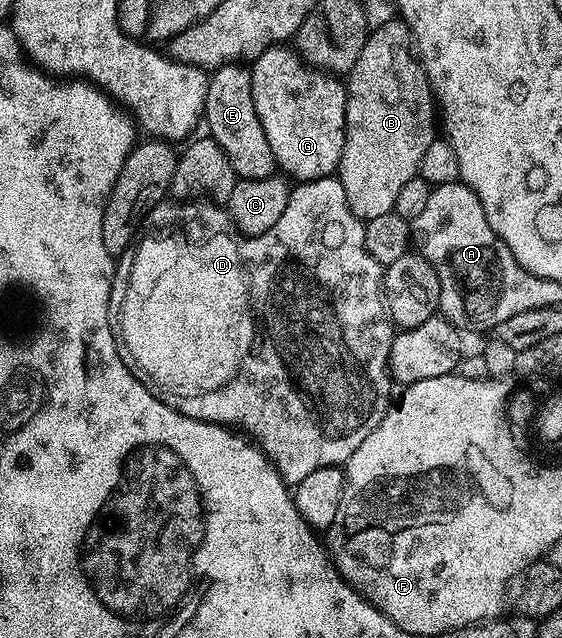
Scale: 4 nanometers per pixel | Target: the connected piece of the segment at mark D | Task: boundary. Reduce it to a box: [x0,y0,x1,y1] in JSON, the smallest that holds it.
[109,176,395,484]

